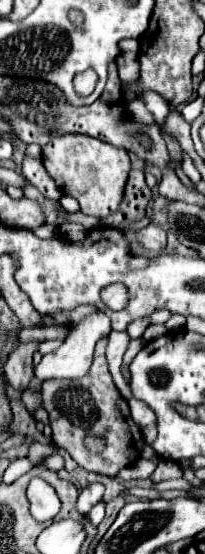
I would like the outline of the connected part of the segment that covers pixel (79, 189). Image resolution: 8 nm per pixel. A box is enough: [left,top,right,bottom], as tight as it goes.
[43,134,131,220]

